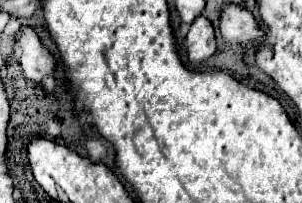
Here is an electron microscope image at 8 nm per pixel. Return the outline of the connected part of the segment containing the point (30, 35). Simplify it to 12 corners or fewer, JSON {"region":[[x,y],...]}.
{"region":[[21,27],[21,69],[43,83],[55,73],[55,57],[31,27]]}

